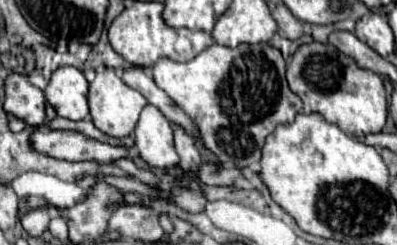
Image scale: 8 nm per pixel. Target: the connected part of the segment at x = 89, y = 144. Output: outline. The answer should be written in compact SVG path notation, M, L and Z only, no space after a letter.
M33 129L29 143L37 153L63 161L95 161L101 165L109 165L129 155L129 147L125 145L109 145L79 131Z

